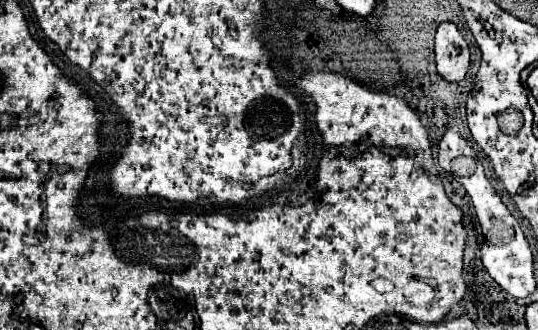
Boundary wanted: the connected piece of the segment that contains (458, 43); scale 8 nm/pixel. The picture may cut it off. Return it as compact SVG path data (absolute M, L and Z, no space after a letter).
M443 22L435 34L437 72L447 82L459 82L469 70L469 46L453 22Z

